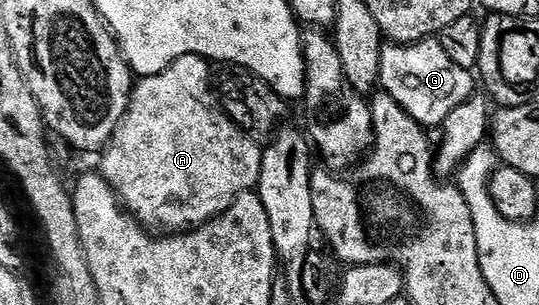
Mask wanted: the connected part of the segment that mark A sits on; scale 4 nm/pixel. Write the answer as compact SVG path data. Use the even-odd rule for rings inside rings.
M195 54L180 56L164 72L156 76L138 78L134 83L134 89L130 91L130 103L126 114L122 117L122 123L118 131L114 133L108 145L101 151L102 167L100 173L108 185L114 189L123 206L142 223L143 227L150 232L185 232L211 222L216 216L220 216L241 196L241 194L253 191L260 180L260 164L262 163L263 147L241 126L237 126L218 104L218 95L212 89L212 66L209 61Z

